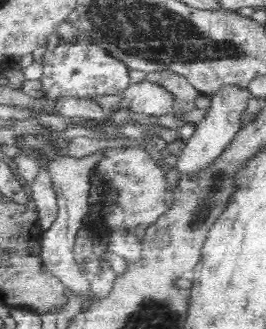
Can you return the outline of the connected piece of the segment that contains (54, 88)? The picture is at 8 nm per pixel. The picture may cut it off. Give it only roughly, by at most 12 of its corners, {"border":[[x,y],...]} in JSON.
{"border":[[83,37],[44,52],[43,97],[121,94],[129,68]]}

